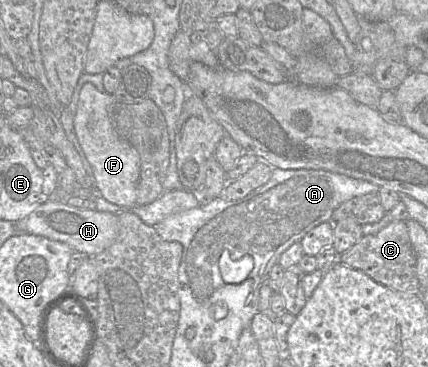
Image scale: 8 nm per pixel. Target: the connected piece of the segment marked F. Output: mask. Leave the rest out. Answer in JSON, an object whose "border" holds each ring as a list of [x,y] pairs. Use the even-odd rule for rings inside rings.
{"border":[[[91,83],[83,84],[73,117],[74,130],[91,166],[95,190],[110,203],[130,209],[136,205],[137,200],[140,156],[136,148],[122,139],[114,129],[112,107],[115,103],[114,95],[98,91]]]}

